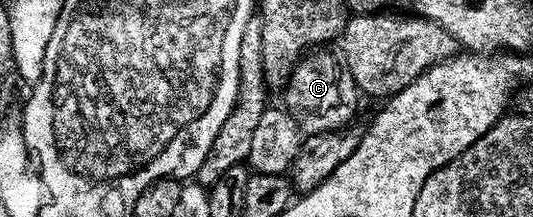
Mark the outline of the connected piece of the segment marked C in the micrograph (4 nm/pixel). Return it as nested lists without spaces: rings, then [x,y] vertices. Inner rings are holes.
[[[318,50],[299,60],[284,89],[286,112],[296,122],[299,132],[311,136],[318,136],[322,132],[336,132],[347,127],[353,121],[350,119],[353,118],[360,99],[356,82],[346,65],[335,53],[333,56],[326,51],[330,50]]]

